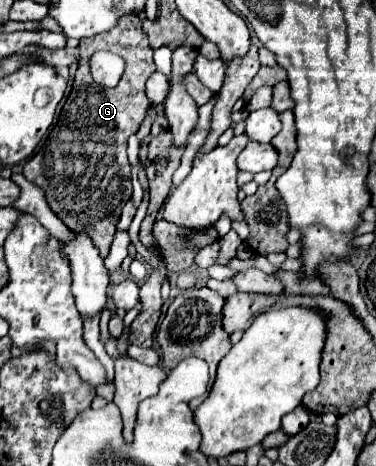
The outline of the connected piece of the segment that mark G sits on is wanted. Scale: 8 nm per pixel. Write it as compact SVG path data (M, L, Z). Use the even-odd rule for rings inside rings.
M124 16L114 30L96 34L92 38L80 38L80 64L72 84L72 92L66 98L60 120L48 134L44 146L40 146L30 160L26 160L22 174L26 180L40 186L46 194L50 210L74 232L86 232L96 242L100 256L108 254L116 224L120 220L124 204L132 196L132 166L128 162L128 138L138 132L144 122L144 112L152 106L144 84L156 72L152 60L152 48L142 32L138 16ZM96 50L116 52L124 58L126 68L116 88L100 86L92 80L88 60ZM84 132L114 132L112 142L86 138Z

